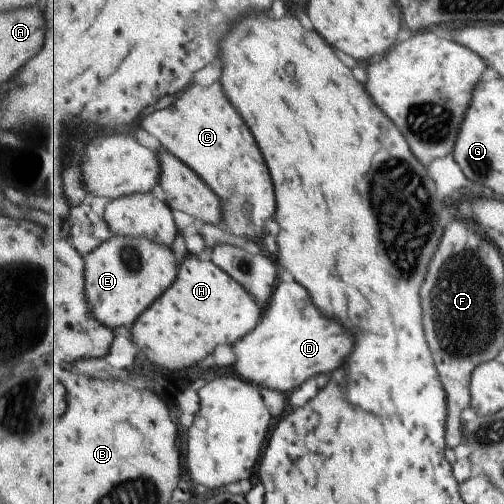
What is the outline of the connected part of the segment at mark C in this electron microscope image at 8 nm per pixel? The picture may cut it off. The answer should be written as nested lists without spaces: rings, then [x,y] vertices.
[[[219,82],[207,86],[193,84],[177,102],[166,109],[156,108],[152,114],[141,118],[140,124],[148,135],[155,136],[163,148],[189,165],[218,194],[224,213],[220,222],[222,229],[257,242],[257,238],[265,232],[267,222],[275,214],[275,186],[253,132],[223,94],[223,86]]]

